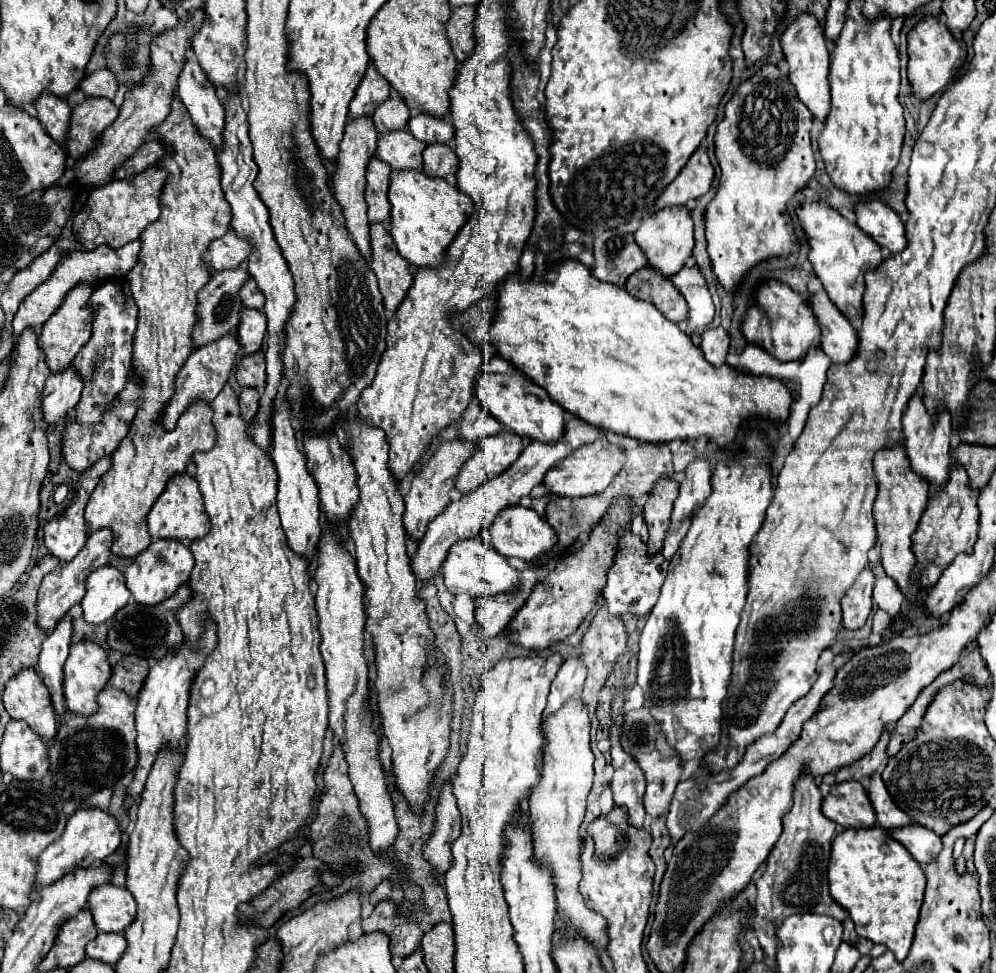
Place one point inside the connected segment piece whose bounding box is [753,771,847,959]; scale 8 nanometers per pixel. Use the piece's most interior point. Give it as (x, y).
(794, 880)

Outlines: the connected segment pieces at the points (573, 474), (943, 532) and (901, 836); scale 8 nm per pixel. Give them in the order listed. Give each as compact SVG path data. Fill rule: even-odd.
M607 437L597 439L591 445L583 445L575 449L565 461L557 461L549 473L545 473L545 481L541 483L551 495L561 495L561 497L585 497L585 495L595 495L601 493L617 475L621 465L625 463L625 453L621 447L613 445L607 441Z
M955 467L949 473L949 481L945 483L945 489L941 493L935 493L931 497L919 527L913 535L913 551L917 555L917 567L913 571L913 581L919 583L921 589L931 587L941 577L943 569L951 565L951 561L959 553L971 553L973 545L977 541L977 529L979 529L979 509L977 509L977 491L969 489L969 479L963 467Z
M917 823L905 825L901 829L887 829L887 833L895 841L899 841L917 859L917 863L921 867L925 867L929 861L933 861L937 857L937 853L941 853L941 849L943 849L941 837Z

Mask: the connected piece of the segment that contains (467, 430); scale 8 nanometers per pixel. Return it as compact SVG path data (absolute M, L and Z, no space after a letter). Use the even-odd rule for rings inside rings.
M473 397L469 407L465 409L465 413L461 415L461 419L457 423L457 429L461 431L461 435L465 439L477 441L477 439L501 433L503 425L499 421L495 421L489 413L485 413L485 409L481 409L479 401Z

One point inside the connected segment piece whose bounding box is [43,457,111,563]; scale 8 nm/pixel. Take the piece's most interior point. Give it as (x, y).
(64, 536)

